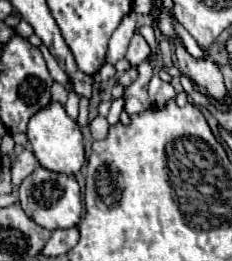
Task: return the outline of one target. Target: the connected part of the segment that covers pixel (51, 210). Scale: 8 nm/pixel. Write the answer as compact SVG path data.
M36 167L34 173L28 175L20 185L20 205L30 219L34 219L40 227L44 227L48 231L70 229L70 227L76 227L82 217L80 185L70 175L52 173L44 167Z

